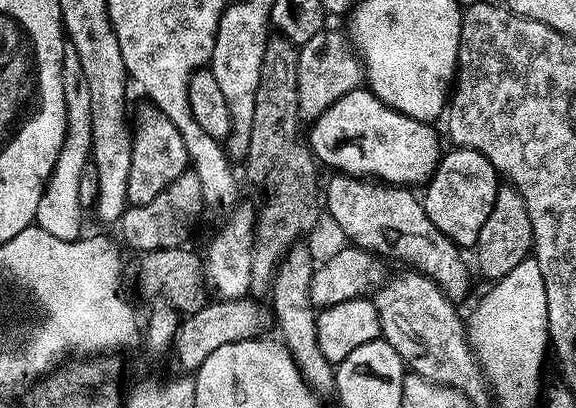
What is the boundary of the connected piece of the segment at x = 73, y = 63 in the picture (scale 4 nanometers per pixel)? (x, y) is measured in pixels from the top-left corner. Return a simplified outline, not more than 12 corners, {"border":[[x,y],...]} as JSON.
{"border":[[79,55],[61,64],[65,138],[35,223],[82,236],[79,175],[90,164],[91,91]]}

